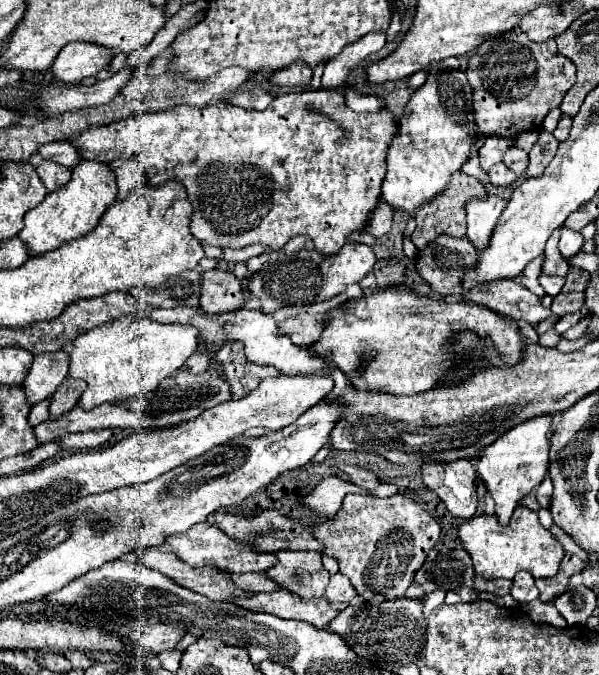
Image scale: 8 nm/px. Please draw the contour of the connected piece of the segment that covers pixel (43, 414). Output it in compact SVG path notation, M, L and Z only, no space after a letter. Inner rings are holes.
M49 399L41 401L39 405L35 405L31 409L31 413L29 413L29 425L31 427L35 427L35 425L39 425L39 423L43 423L43 421L49 419L49 409L47 407L49 407Z

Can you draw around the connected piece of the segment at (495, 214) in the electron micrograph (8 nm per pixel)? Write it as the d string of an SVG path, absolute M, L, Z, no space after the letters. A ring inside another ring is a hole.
M497 195L467 201L467 237L479 251L487 249L487 241L503 213L503 205L507 205L507 201Z

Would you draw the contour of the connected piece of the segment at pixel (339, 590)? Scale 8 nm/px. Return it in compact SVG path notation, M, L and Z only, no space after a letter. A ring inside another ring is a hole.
M335 573L335 575L331 575L331 581L327 585L325 597L329 601L333 601L333 603L337 603L337 601L349 603L355 597L355 589L353 589L351 581L347 577L343 577L343 573Z

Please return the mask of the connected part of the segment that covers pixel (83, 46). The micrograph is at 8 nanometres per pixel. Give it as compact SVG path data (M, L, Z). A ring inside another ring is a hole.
M67 43L53 61L51 73L63 83L79 83L85 77L97 75L111 61L113 53L95 43Z

